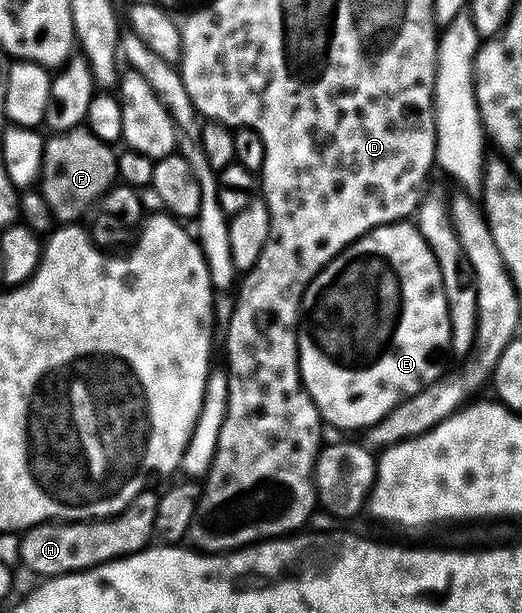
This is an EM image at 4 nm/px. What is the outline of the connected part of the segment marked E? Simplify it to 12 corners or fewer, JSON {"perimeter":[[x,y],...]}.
{"perimeter":[[412,221],[300,302],[300,379],[367,429],[441,378],[450,317]]}

